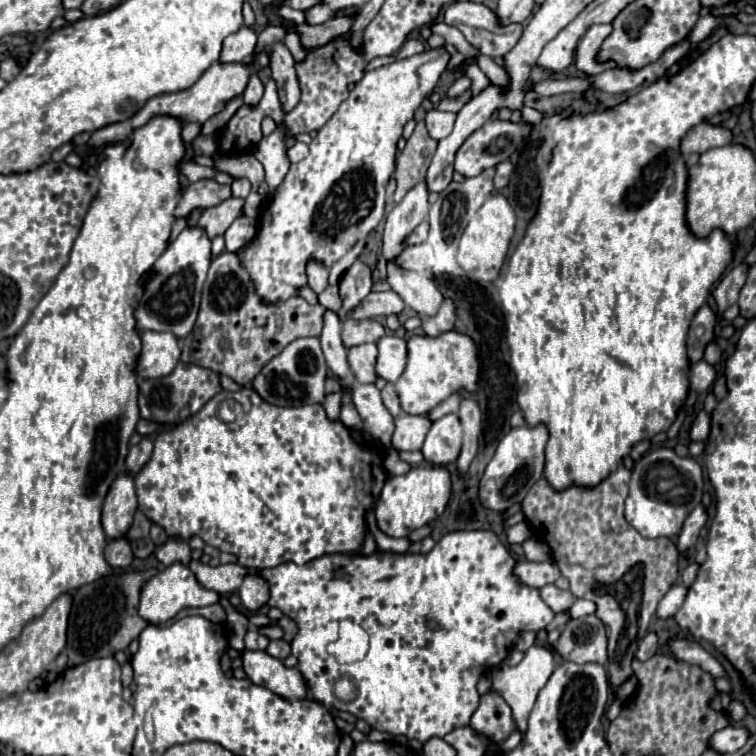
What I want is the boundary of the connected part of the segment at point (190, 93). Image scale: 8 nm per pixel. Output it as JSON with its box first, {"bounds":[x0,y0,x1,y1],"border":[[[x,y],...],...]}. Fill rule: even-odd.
{"bounds":[89,53,269,149],"border":[[[261,53],[257,55],[251,63],[213,63],[201,77],[199,81],[189,87],[189,89],[183,89],[183,91],[177,91],[177,93],[165,93],[165,95],[157,95],[153,99],[149,99],[141,111],[137,111],[131,119],[127,121],[121,121],[121,123],[113,123],[113,125],[107,125],[95,133],[91,133],[89,137],[89,147],[91,149],[97,149],[97,147],[105,147],[105,145],[111,145],[111,143],[117,143],[117,141],[123,141],[127,139],[135,129],[143,127],[149,119],[157,117],[157,115],[171,115],[171,117],[177,117],[179,121],[185,121],[185,123],[205,123],[209,117],[213,117],[215,113],[219,113],[225,103],[237,95],[241,95],[247,87],[247,81],[249,81],[249,75],[251,71],[259,71],[261,67],[269,65],[269,57],[267,53]]]}

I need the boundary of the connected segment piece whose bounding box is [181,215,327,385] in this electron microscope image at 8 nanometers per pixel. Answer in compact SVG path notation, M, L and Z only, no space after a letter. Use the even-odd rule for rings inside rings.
M239 215L225 231L223 237L227 251L211 261L209 275L203 285L201 309L195 329L189 337L181 341L183 363L203 365L205 369L231 377L239 385L251 383L257 377L257 373L269 363L269 359L279 355L293 339L319 337L323 329L323 315L327 311L323 305L315 305L319 301L309 287L303 287L299 291L301 297L287 299L277 307L263 305L261 299L257 299L253 283L249 283L249 273L245 271L245 267L241 267L237 255L229 253L251 243L255 239L255 233L255 221L247 215ZM243 341L249 343L243 345Z

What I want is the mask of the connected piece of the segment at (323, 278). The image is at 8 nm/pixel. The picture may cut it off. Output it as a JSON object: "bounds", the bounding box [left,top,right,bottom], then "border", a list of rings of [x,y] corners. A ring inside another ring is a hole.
{"bounds":[307,261,329,295],"border":[[[309,261],[307,265],[307,275],[309,275],[309,287],[319,295],[321,291],[325,291],[325,287],[329,285],[329,271],[325,267],[321,267],[321,263],[317,261]]]}

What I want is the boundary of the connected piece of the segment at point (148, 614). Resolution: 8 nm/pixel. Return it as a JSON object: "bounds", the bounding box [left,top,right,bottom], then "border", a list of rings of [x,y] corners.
{"bounds":[139,563,219,625],"border":[[[173,563],[171,567],[167,567],[165,571],[157,573],[155,577],[151,577],[143,591],[141,591],[141,601],[139,601],[139,615],[153,625],[165,623],[169,619],[173,619],[181,609],[185,607],[205,607],[205,605],[213,605],[219,603],[219,595],[215,591],[207,591],[203,589],[195,575],[191,573],[189,567],[181,565],[181,563]]]}

